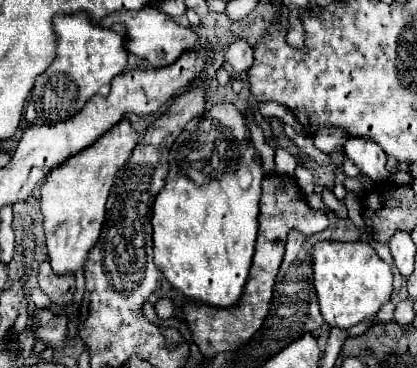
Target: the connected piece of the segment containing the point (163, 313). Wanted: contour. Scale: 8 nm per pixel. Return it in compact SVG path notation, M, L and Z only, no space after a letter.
M161 298L157 304L155 304L155 310L161 318L171 318L175 314L175 304L171 298Z

